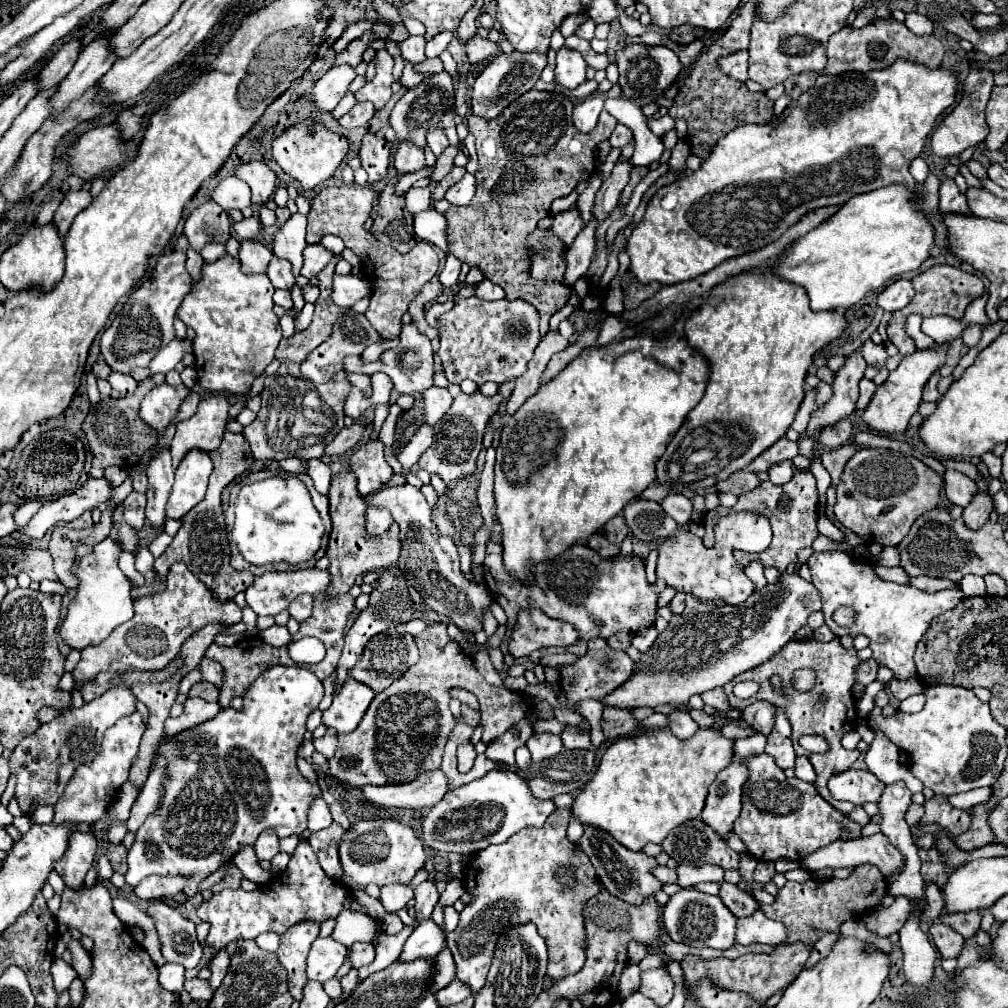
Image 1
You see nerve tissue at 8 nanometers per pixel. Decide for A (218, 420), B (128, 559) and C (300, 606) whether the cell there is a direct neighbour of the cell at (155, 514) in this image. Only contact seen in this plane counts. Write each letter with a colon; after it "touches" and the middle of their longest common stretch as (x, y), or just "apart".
A: touches (171, 459)
B: apart
C: apart

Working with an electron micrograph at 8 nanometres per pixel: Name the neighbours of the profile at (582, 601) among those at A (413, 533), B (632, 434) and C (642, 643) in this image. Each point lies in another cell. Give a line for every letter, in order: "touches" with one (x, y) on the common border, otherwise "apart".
A: touches (488, 591)
B: touches (533, 566)
C: touches (644, 630)

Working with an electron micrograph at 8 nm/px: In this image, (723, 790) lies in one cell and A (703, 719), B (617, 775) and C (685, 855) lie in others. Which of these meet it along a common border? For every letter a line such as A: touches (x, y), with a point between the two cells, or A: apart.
A: apart
B: touches (710, 785)
C: touches (711, 828)

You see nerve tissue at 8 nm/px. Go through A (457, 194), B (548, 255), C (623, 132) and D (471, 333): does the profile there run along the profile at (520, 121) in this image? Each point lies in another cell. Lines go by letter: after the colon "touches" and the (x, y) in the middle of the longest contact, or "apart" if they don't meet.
A: touches (472, 197)
B: touches (531, 261)
C: touches (612, 131)
D: touches (536, 310)

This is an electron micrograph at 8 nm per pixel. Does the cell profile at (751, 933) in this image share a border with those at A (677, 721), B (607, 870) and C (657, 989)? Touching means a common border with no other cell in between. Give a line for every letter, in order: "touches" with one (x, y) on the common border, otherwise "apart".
A: apart
B: apart
C: apart

